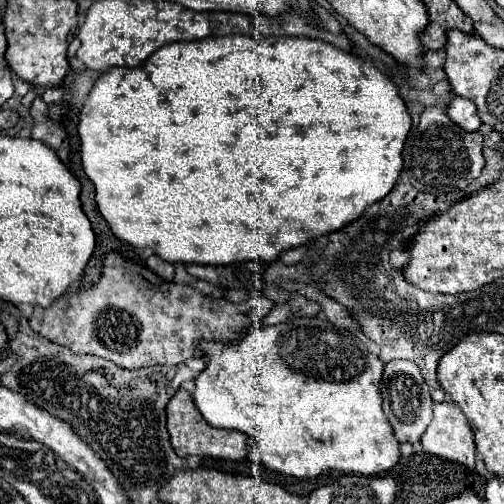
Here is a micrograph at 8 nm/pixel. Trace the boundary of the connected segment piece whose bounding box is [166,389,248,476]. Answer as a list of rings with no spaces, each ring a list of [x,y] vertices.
[[[180,389],[180,391],[178,391],[178,393],[168,401],[168,405],[166,405],[166,427],[168,427],[168,433],[170,433],[170,443],[172,443],[172,447],[174,447],[174,451],[176,451],[178,457],[200,455],[201,465],[203,467],[212,468],[213,466],[216,470],[247,476],[244,475],[244,467],[242,470],[242,461],[236,461],[240,461],[240,459],[246,457],[246,453],[248,453],[248,449],[246,449],[246,439],[248,439],[248,437],[246,437],[246,435],[240,435],[240,433],[236,433],[236,431],[214,429],[214,427],[206,425],[206,421],[202,421],[202,415],[198,413],[198,409],[196,409],[196,405],[194,405],[194,401],[192,401],[192,397],[190,397],[188,391],[182,391],[182,389]]]

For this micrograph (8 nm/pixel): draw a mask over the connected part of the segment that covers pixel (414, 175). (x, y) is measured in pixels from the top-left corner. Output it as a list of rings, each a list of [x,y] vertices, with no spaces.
[[[426,107],[420,125],[414,133],[408,135],[404,143],[404,171],[410,177],[410,183],[426,193],[452,193],[458,189],[466,189],[474,179],[480,177],[484,167],[482,157],[482,133],[480,131],[464,131],[454,125],[444,109]]]

